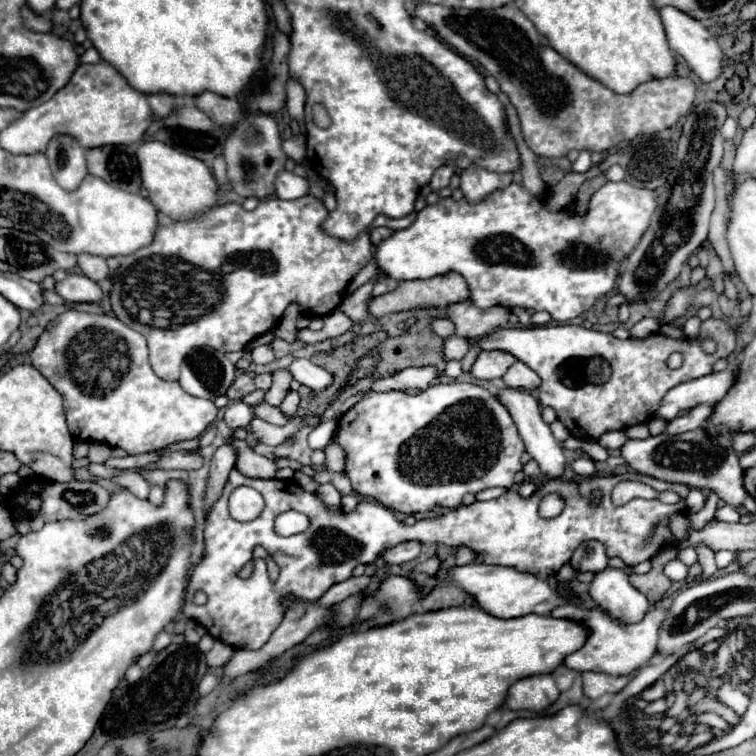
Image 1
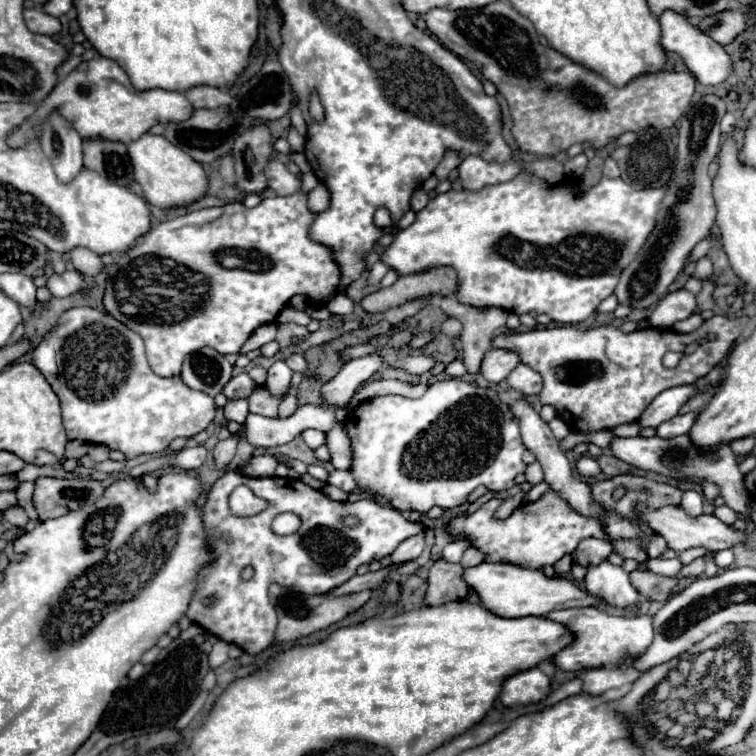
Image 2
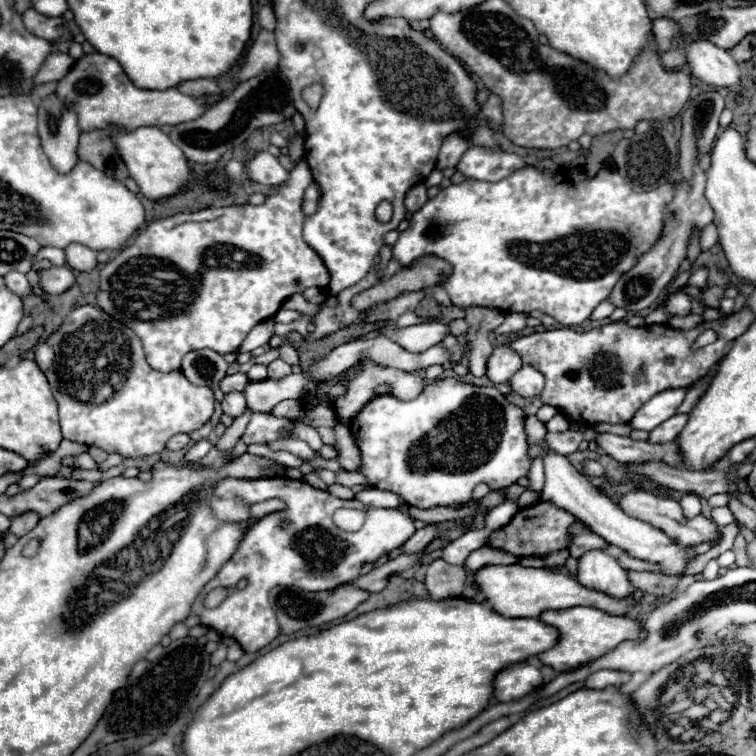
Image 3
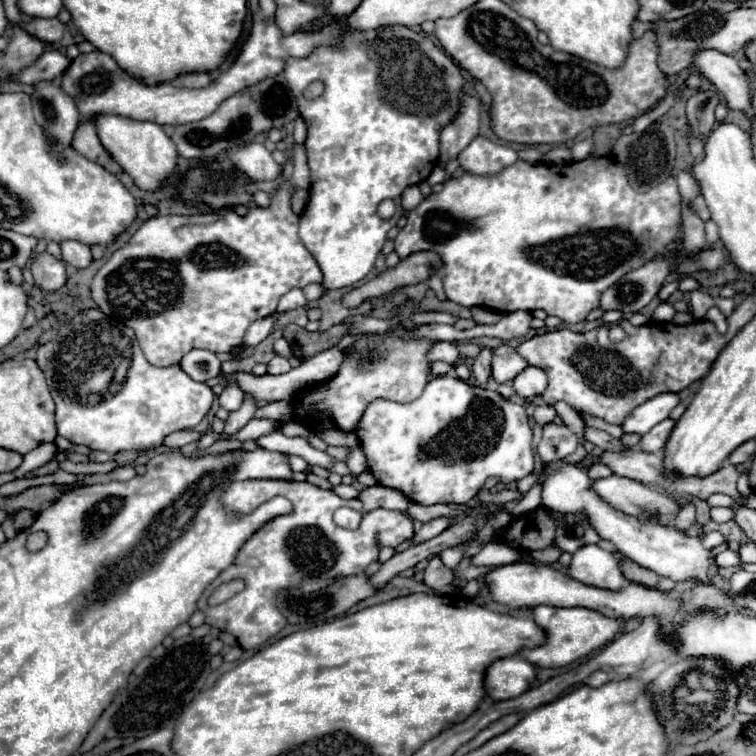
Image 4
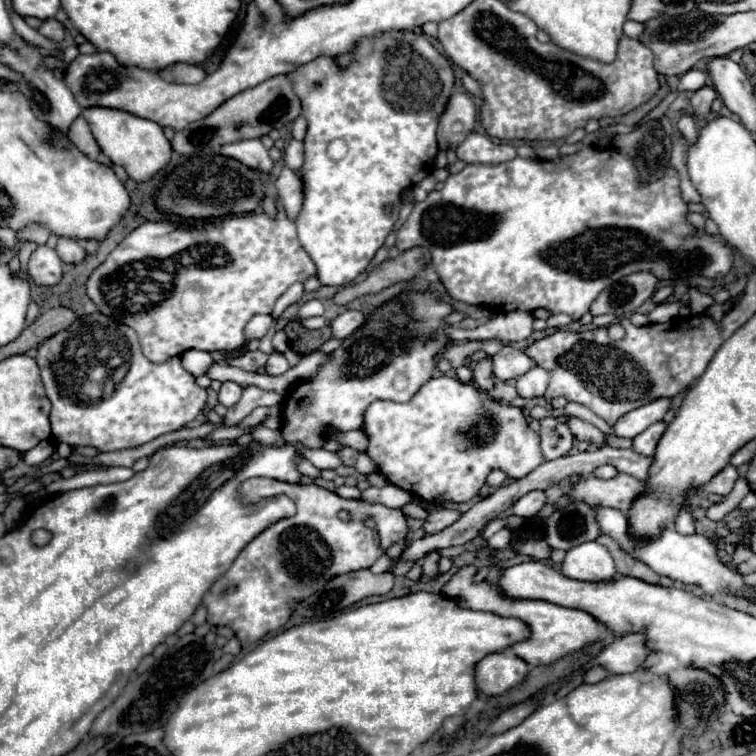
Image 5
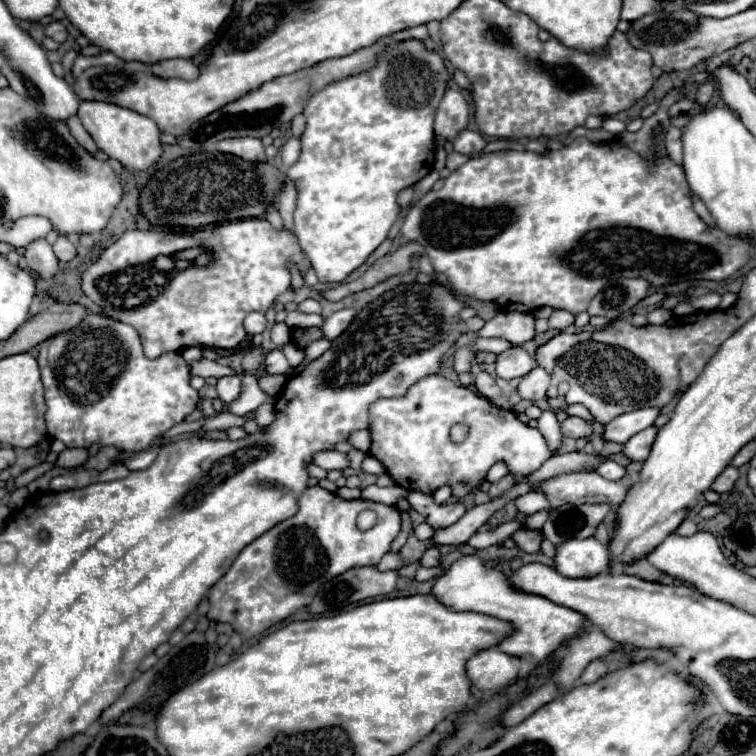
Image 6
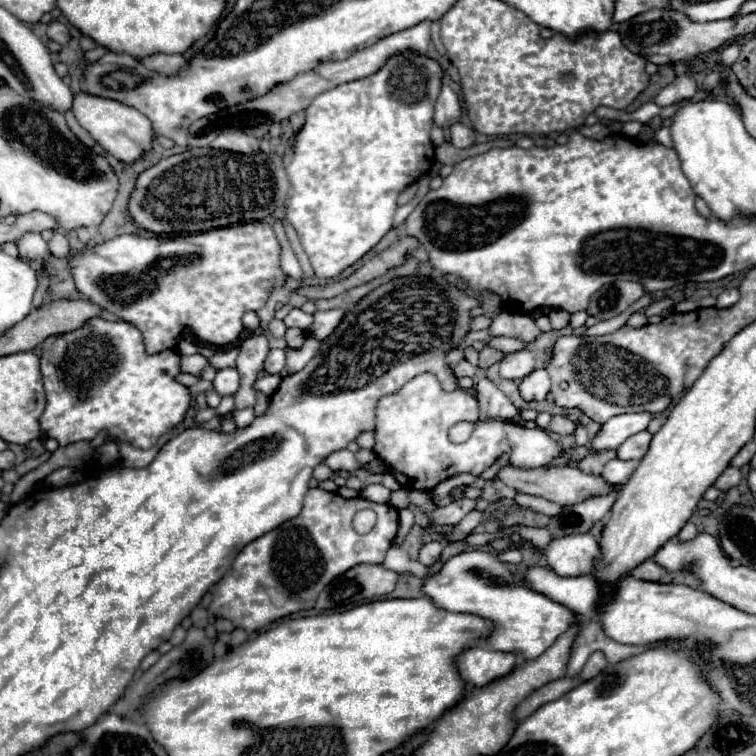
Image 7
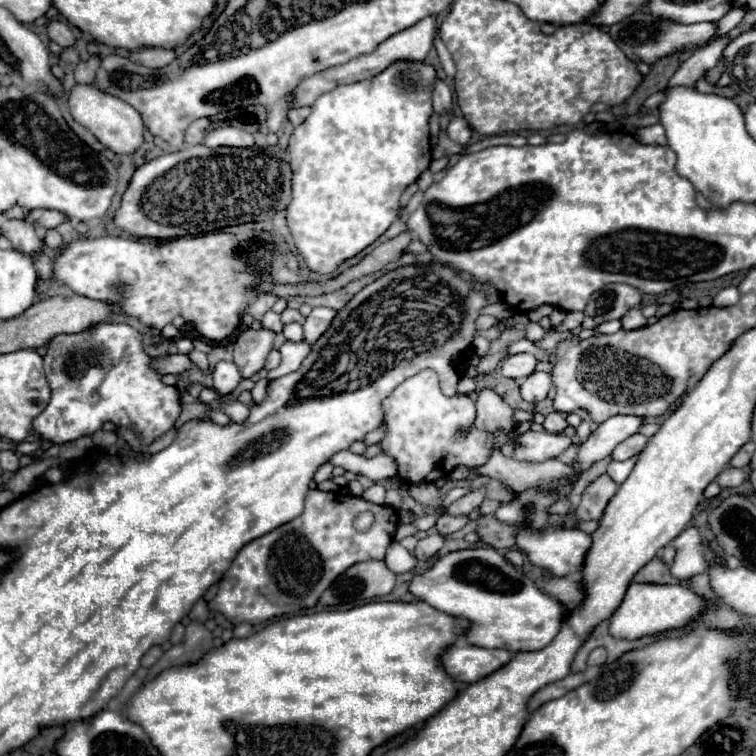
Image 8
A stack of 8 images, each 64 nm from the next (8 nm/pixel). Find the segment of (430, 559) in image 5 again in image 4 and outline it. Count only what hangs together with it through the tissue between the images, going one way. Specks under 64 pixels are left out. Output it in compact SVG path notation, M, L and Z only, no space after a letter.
M434 556L426 570L424 570L424 584L428 588L432 588L436 594L454 594L458 592L458 584L456 584L456 574L454 570L446 568L440 560L440 556Z

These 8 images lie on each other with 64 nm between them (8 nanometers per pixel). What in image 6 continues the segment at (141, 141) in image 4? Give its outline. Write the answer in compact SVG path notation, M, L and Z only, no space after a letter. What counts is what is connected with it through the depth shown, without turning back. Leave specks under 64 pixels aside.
M80 102L78 116L84 128L94 138L96 146L108 154L108 158L118 160L130 172L142 172L156 166L162 158L164 144L160 140L160 128L148 116L142 116L134 110L108 104L108 102Z

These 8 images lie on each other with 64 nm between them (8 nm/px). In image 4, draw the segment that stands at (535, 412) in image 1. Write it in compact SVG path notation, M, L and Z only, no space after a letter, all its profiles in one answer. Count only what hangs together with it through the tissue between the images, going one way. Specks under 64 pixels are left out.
M554 460L554 462L546 464L546 482L544 482L544 490L542 490L542 504L546 508L550 508L554 512L562 512L562 514L584 512L584 516L588 516L588 522L592 524L592 528L596 528L600 538L610 540L626 558L630 558L632 562L636 562L644 568L654 570L660 576L668 576L672 580L696 578L700 582L710 582L706 570L712 562L712 556L708 550L702 548L700 538L684 536L676 528L662 526L652 520L634 518L634 516L628 516L628 514L612 508L610 504L604 504L604 500L600 500L600 496L596 496L596 492L592 492L592 480L588 478L588 474L566 460Z

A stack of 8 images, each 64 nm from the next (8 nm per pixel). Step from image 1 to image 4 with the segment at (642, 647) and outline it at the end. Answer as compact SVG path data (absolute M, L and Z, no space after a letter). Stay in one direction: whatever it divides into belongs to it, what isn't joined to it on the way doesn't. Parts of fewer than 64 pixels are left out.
M538 606L532 610L532 618L536 620L536 624L540 628L546 630L548 634L548 642L540 648L534 650L522 650L520 654L530 660L532 664L540 666L540 668L562 668L568 666L584 656L588 656L590 652L610 644L624 628L622 620L616 618L608 618L596 610L590 608L552 608L552 606Z

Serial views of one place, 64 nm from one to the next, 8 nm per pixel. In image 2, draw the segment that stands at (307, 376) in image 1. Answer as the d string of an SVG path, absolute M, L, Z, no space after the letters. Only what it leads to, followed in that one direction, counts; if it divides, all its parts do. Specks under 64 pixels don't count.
M292 354L286 364L290 366L292 372L298 372L298 374L306 374L308 372L308 362L304 360L304 356L298 356L298 354Z

